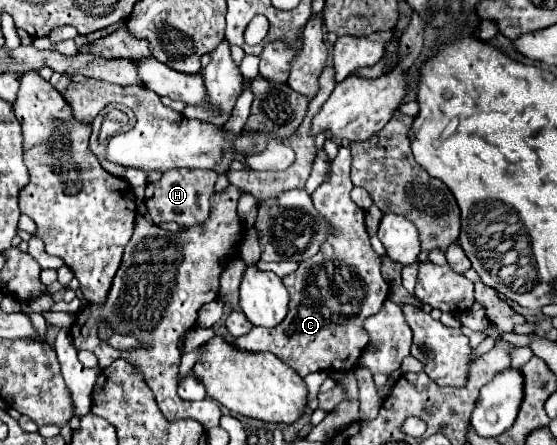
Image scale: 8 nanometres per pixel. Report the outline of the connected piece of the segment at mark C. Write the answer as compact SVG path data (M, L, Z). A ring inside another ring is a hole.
M339 147L339 153L331 163L331 179L311 195L315 209L329 223L331 233L315 257L299 263L295 273L283 277L283 285L291 297L287 317L273 329L253 327L250 333L235 339L235 347L243 351L275 353L301 377L327 369L355 369L363 349L367 347L363 319L379 311L389 293L389 285L381 277L381 257L371 249L369 235L365 231L365 211L349 197L349 191L353 189L349 167L351 153L347 147Z

